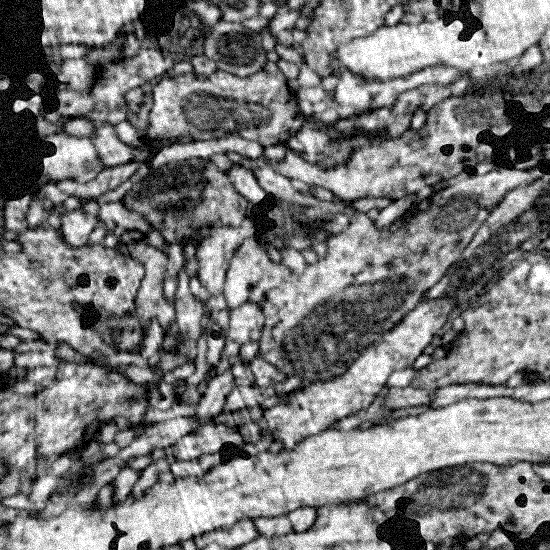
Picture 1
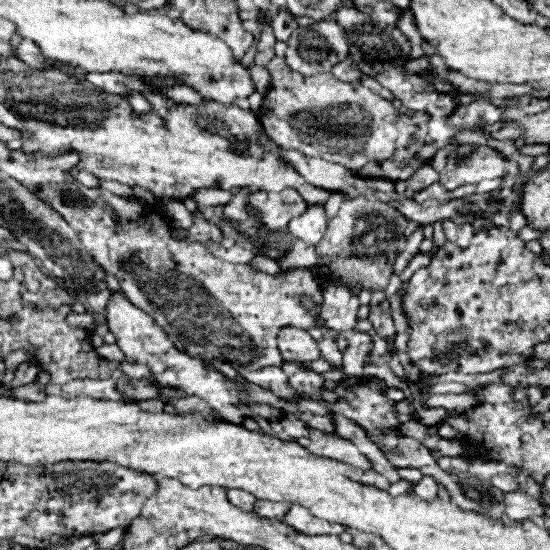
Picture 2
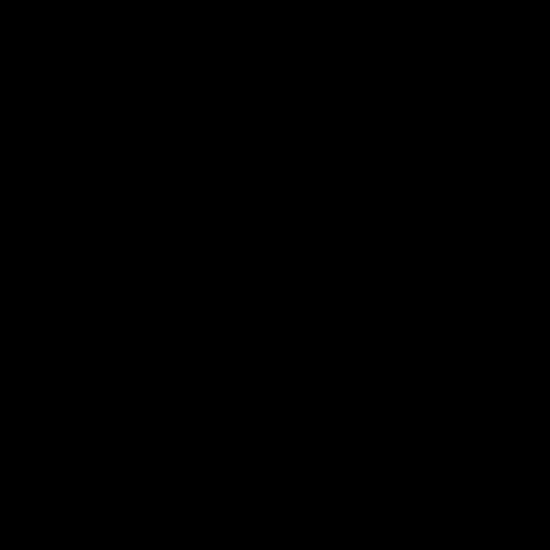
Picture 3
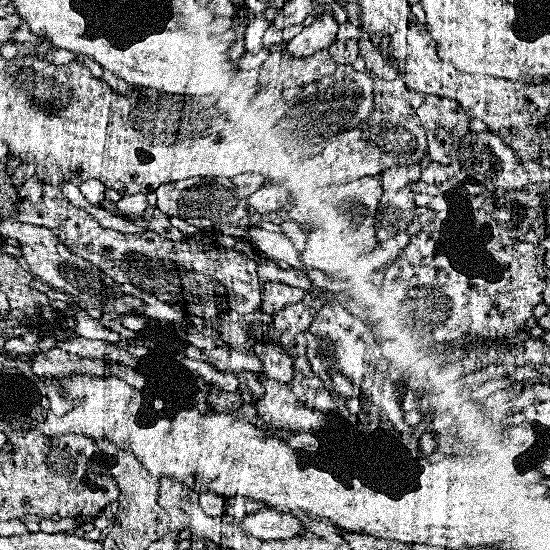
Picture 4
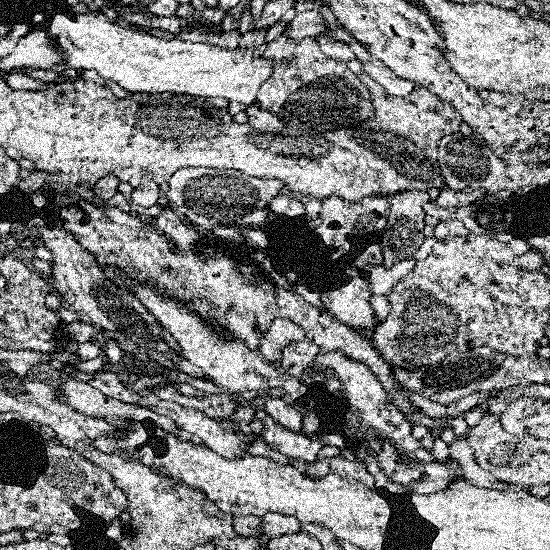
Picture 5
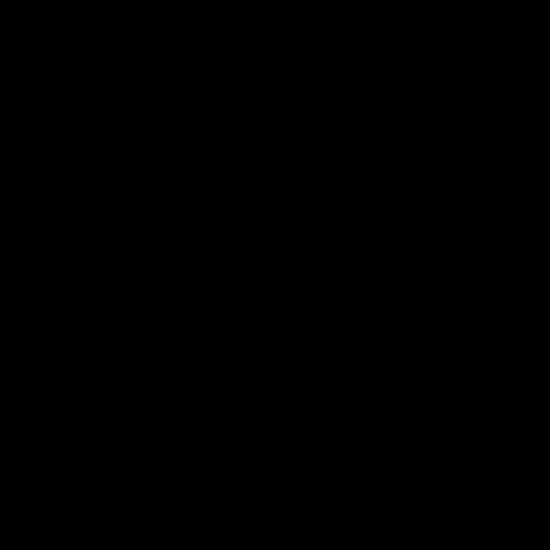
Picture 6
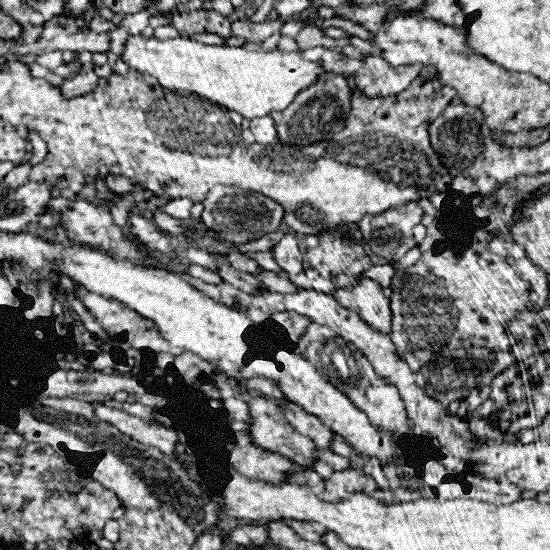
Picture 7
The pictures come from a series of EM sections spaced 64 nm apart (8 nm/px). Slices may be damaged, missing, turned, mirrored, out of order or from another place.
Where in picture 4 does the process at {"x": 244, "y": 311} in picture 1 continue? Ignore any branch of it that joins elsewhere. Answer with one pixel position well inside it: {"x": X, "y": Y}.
{"x": 277, "y": 294}

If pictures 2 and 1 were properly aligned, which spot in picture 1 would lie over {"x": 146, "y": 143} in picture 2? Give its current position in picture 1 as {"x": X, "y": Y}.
{"x": 416, "y": 150}

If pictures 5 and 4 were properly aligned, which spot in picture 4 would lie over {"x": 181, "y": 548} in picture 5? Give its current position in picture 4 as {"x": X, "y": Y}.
{"x": 156, "y": 532}

